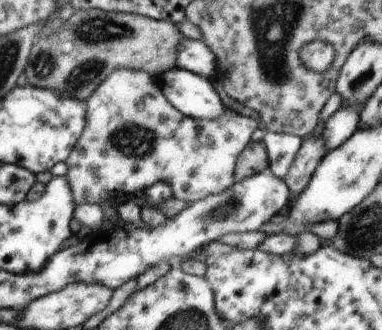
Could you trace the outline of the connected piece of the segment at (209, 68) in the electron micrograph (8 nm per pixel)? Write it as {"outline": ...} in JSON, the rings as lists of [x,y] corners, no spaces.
{"outline":[[[184,38],[178,45],[177,67],[214,79],[216,56],[203,41]]]}

